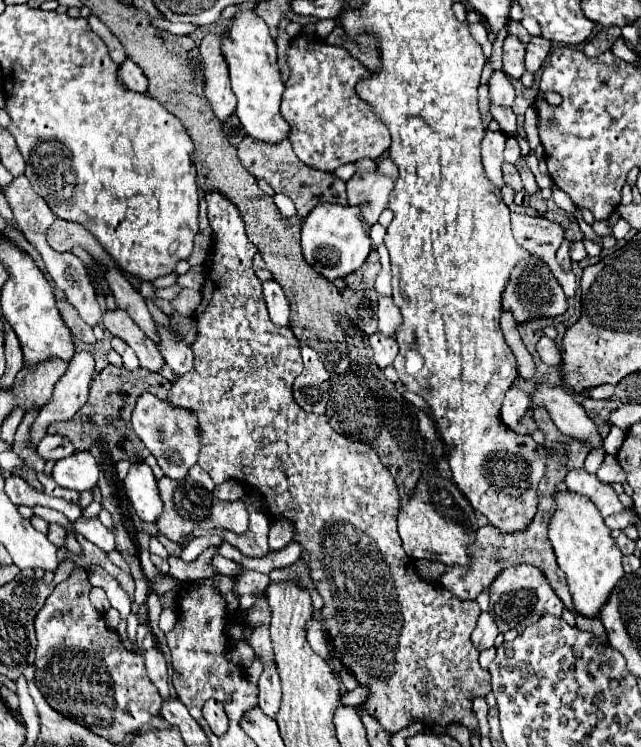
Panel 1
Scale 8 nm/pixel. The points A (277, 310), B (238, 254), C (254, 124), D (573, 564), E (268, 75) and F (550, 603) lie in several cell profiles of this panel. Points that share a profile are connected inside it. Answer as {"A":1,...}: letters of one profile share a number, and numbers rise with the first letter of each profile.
{"A":1,"B":2,"C":3,"D":4,"E":3,"F":5}

